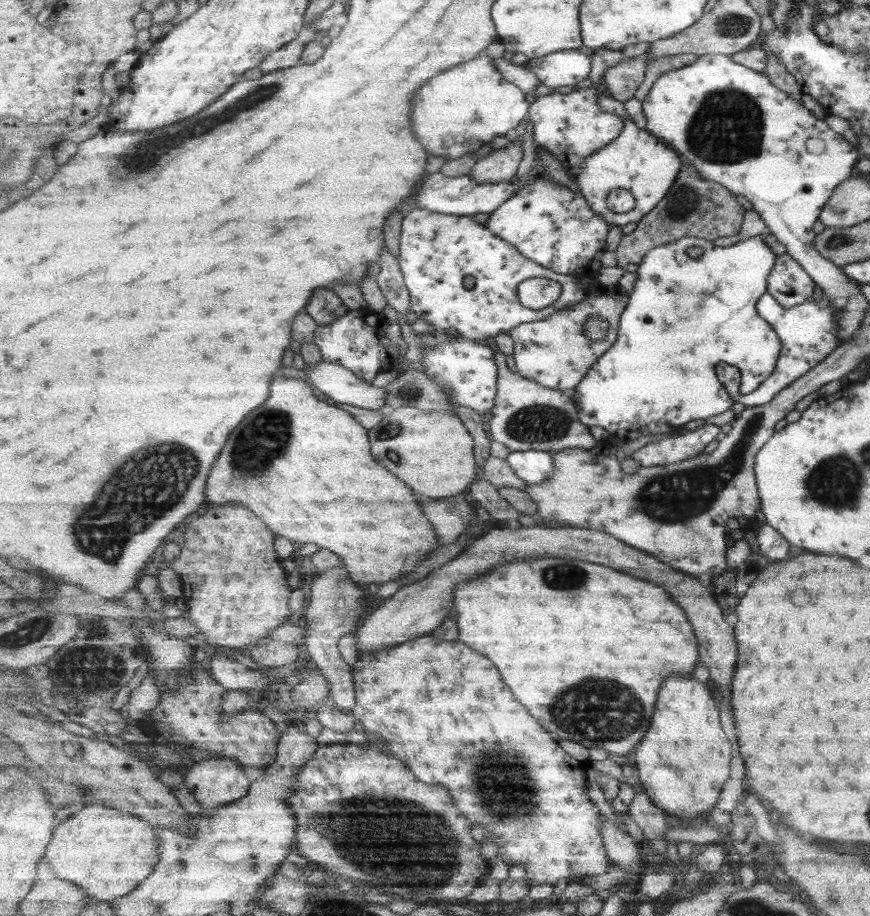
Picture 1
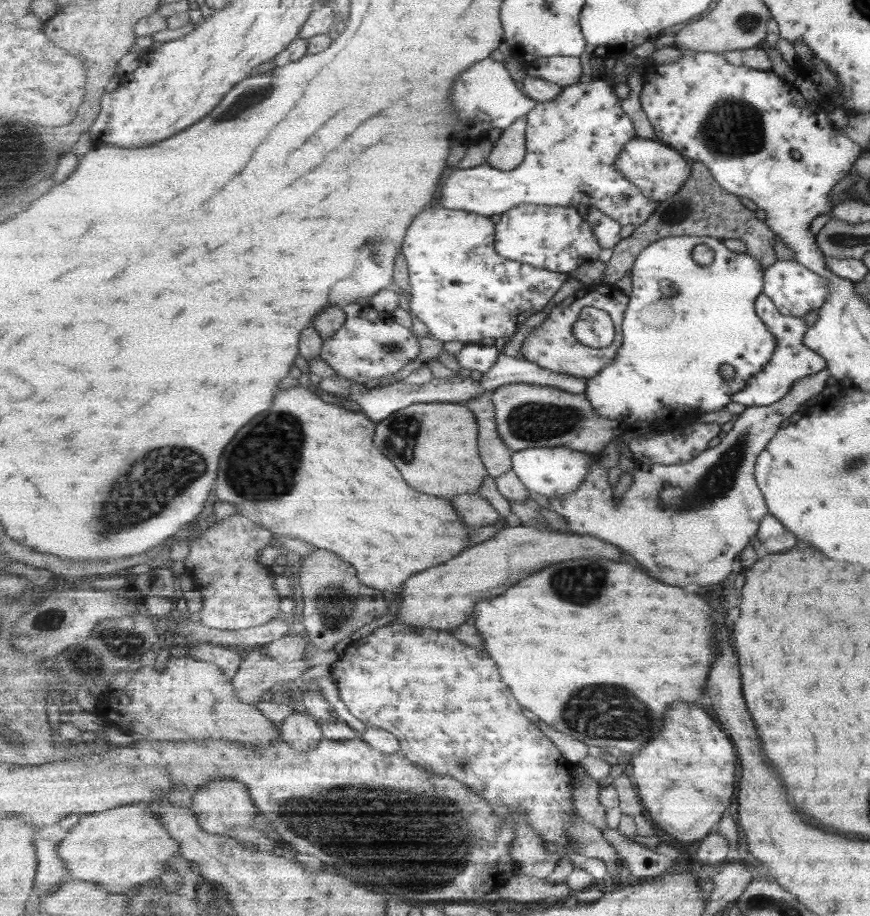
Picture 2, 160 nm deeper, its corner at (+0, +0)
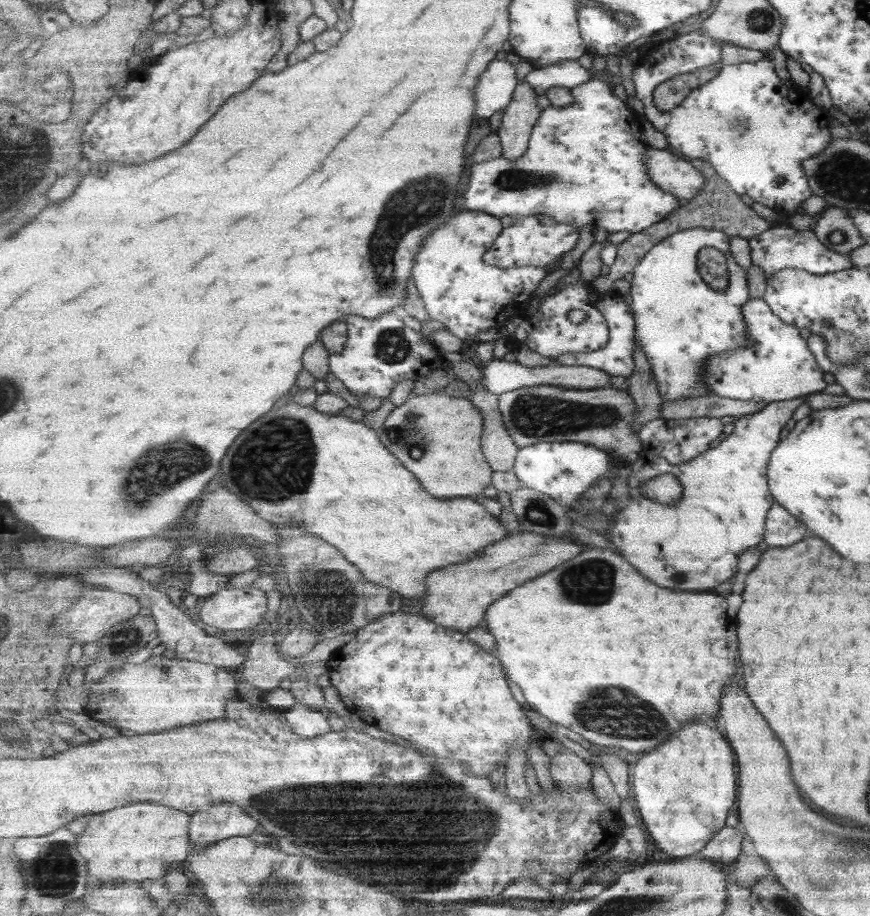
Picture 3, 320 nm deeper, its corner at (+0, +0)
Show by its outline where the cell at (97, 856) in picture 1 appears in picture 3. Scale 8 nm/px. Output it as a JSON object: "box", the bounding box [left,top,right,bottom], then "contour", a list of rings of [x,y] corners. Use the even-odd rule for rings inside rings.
{"box":[78,803,192,883],"contour":[[[135,803],[128,806],[129,808],[117,808],[113,812],[88,816],[89,828],[87,832],[83,832],[83,836],[78,837],[78,842],[80,853],[88,860],[91,876],[97,876],[96,879],[104,883],[140,883],[149,878],[164,878],[175,865],[185,864],[192,846],[192,814],[155,803]]]}

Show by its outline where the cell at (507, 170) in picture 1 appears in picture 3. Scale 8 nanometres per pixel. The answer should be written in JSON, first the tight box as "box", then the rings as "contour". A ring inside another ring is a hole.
{"box":[496,78,543,162],"contour":[[[525,78],[521,79],[513,104],[509,104],[503,114],[496,133],[503,145],[502,157],[509,162],[523,158],[528,152],[533,128],[537,127],[543,115],[537,96],[533,85]]]}

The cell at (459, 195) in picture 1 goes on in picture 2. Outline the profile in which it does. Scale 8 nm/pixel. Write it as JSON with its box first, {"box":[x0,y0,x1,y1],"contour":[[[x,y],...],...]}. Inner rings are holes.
{"box":[439,79,660,228],"contour":[[[602,79],[565,87],[561,95],[553,101],[537,101],[536,108],[526,117],[528,155],[524,163],[515,170],[504,171],[489,164],[468,169],[457,168],[442,183],[439,204],[455,211],[471,211],[488,217],[493,214],[504,215],[521,204],[567,208],[579,208],[579,204],[585,204],[588,209],[603,211],[607,216],[613,217],[613,221],[620,222],[621,226],[634,225],[637,228],[645,224],[660,203],[649,200],[616,166],[617,157],[621,155],[624,145],[637,136],[629,114],[621,108],[621,101],[614,88]]]}

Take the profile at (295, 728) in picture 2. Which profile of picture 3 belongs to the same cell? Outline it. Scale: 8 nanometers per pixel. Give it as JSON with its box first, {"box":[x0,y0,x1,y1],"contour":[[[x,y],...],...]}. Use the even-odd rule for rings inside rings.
{"box":[284,704,332,738],"contour":[[[297,704],[292,709],[284,711],[287,720],[292,724],[293,730],[299,736],[315,738],[327,735],[332,731],[326,711],[314,711],[305,704]]]}

